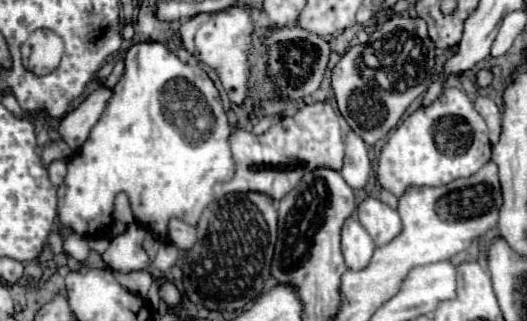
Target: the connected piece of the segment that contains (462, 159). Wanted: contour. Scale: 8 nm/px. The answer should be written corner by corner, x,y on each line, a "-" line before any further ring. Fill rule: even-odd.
447,87
431,105
419,107
415,113
411,113
407,119
403,119
397,125
397,129
393,129
389,133
389,137
383,143
381,153
379,153
377,181
381,183
381,187
389,189
397,197
407,187
443,187
455,179
471,177
473,173
477,173
489,161
489,155
491,155
489,147
491,147
491,143
487,137
487,125
485,125
483,117
473,109
473,103
467,97
467,93
457,87

